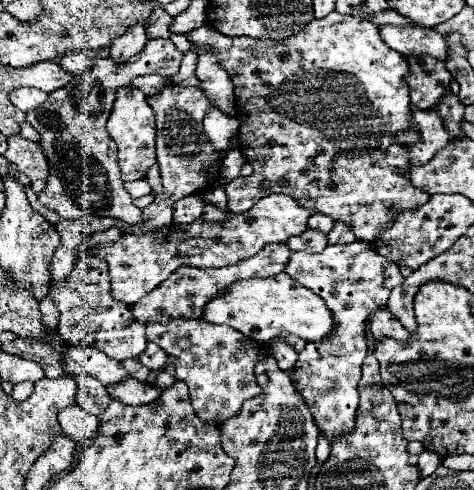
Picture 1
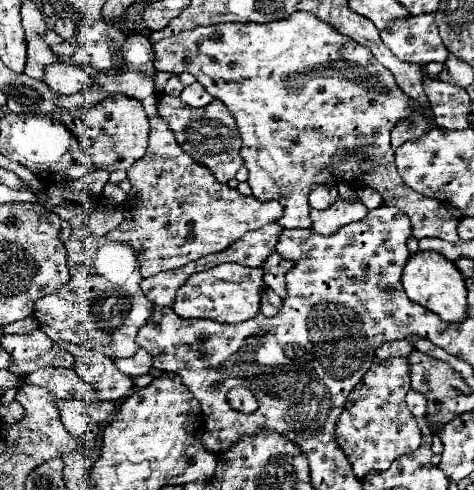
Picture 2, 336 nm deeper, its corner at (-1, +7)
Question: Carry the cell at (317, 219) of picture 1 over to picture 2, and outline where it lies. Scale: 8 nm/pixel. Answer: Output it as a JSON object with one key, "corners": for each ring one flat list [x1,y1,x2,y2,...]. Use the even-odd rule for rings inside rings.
{"corners":[[333,185,329,187,313,187,313,191,309,193,309,205,313,209,327,209,329,205,333,205,333,201,337,201,337,189,333,189]]}

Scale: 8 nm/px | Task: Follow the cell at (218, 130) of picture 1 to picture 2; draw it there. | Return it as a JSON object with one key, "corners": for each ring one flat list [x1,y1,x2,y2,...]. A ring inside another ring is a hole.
{"corners":[[193,83,193,85,185,87,181,93,181,99,185,105,191,105,191,107,205,107,207,103,213,101,213,97,205,91,205,87,201,83]]}

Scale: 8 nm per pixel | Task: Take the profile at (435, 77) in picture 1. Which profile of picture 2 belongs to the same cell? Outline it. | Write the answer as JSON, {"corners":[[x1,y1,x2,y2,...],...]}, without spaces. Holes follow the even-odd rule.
{"corners":[[419,15,407,21,395,21,385,31,381,31,381,39,395,57,407,63,445,63,445,57,449,55,445,45,441,43,433,15]]}

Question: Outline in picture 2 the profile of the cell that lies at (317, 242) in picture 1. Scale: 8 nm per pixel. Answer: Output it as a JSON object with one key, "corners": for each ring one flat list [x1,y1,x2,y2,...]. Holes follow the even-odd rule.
{"corners":[[337,199,337,203,329,209,323,209,323,211,317,211,317,209,311,209,311,231,317,233,317,235,331,235,331,233,337,233,343,225,347,223,353,223,353,221,361,221,365,215,367,215,367,207,359,201,353,201,353,203,345,203,341,199]]}

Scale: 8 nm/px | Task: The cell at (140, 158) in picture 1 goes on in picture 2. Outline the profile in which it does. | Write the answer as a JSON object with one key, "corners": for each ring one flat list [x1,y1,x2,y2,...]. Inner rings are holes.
{"corners":[[111,95,103,99,99,105,91,107,83,117,89,137,93,139,93,147,89,149,93,163,103,171,127,171,145,155,147,135,149,135,149,119,141,107,141,103,127,95]]}

